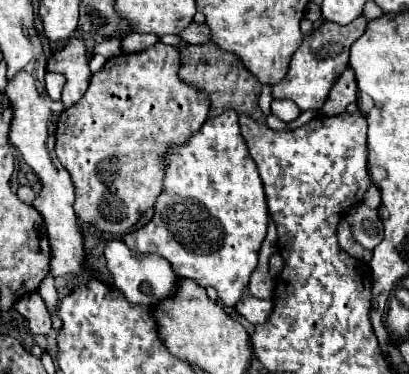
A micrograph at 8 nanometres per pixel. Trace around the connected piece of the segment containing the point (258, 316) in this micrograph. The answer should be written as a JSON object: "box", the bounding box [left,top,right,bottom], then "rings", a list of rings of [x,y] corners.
{"box":[235,297,273,325],"rings":[[[243,297],[235,309],[253,325],[257,323],[265,323],[265,319],[271,315],[273,311],[273,303],[271,301],[263,301],[257,297]]]}

